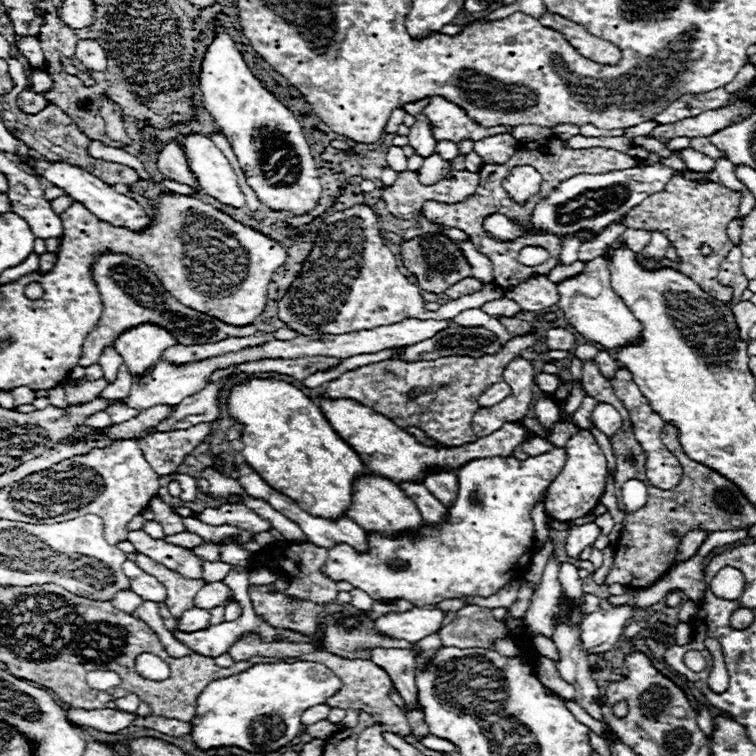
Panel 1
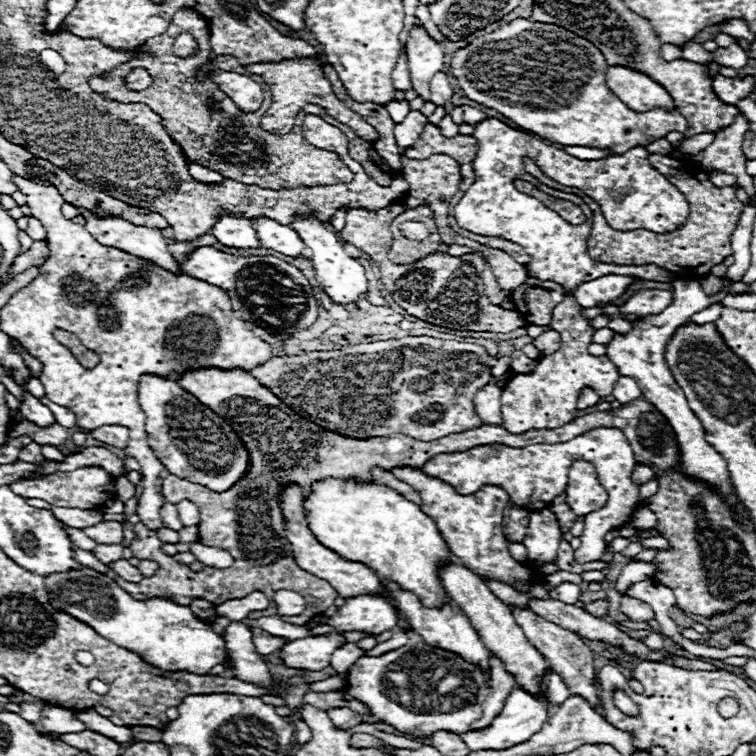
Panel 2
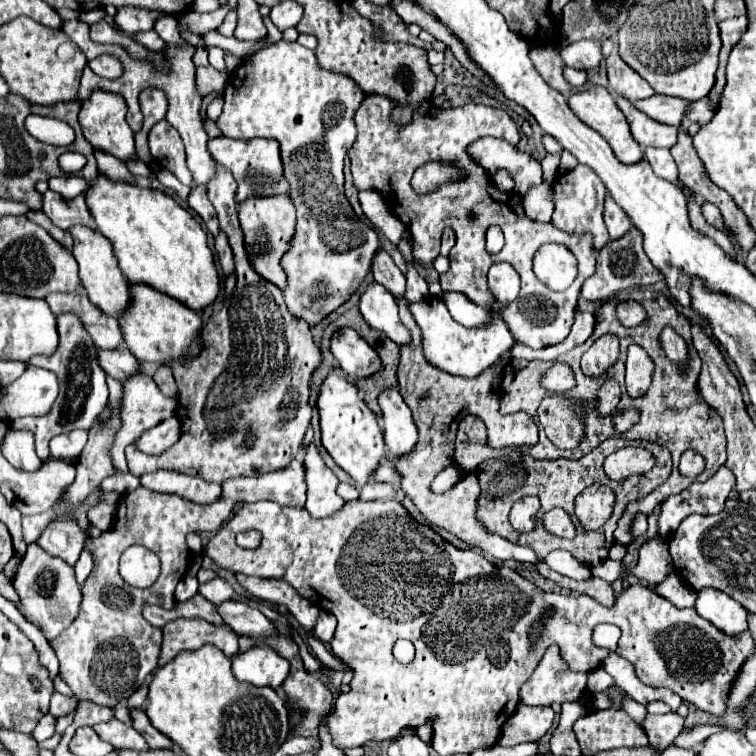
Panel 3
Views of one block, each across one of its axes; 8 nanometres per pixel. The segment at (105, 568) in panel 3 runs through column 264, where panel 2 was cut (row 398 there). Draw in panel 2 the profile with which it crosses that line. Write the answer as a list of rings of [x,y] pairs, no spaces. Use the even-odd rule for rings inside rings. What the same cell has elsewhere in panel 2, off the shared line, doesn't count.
[[[486,384],[486,388],[480,388],[478,396],[474,396],[474,410],[478,412],[478,416],[482,416],[484,424],[502,422],[500,394],[502,394],[502,388],[498,388],[496,384]]]

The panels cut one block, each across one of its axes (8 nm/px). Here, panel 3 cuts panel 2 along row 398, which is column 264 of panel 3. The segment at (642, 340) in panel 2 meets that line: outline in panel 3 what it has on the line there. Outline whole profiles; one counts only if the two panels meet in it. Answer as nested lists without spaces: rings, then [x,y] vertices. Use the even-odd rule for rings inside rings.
[[[254,646],[244,654],[232,656],[232,670],[234,676],[242,682],[254,686],[270,686],[276,690],[288,678],[290,664],[270,646]]]

